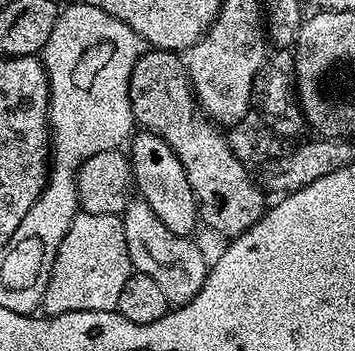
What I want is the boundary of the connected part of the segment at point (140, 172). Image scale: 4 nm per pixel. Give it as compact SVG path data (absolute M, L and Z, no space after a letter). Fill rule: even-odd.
M139 130L130 137L129 159L131 162L131 179L138 195L153 209L153 214L161 218L161 223L173 234L190 237L195 224L200 223L199 205L195 203L195 195L189 186L189 178L185 168L181 166L181 158L173 154L173 146L165 142L155 132Z

